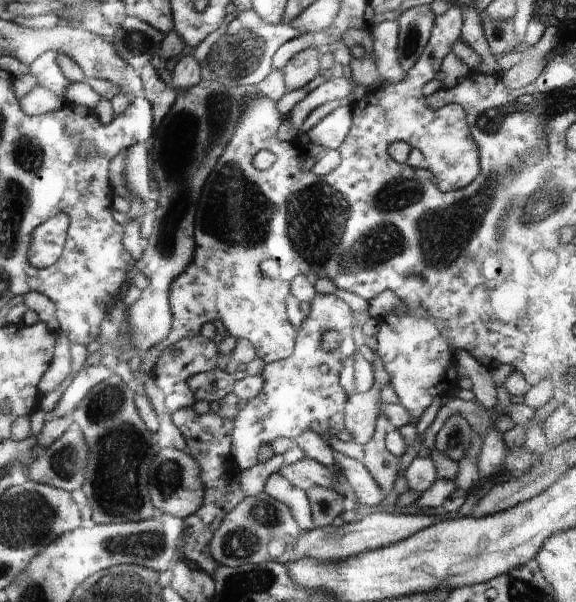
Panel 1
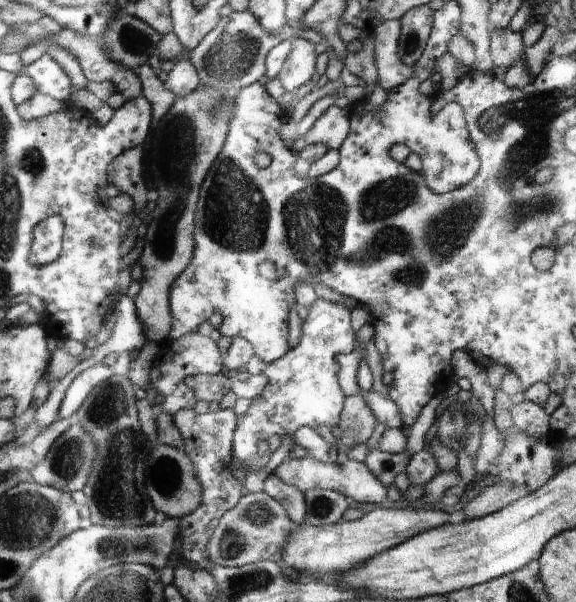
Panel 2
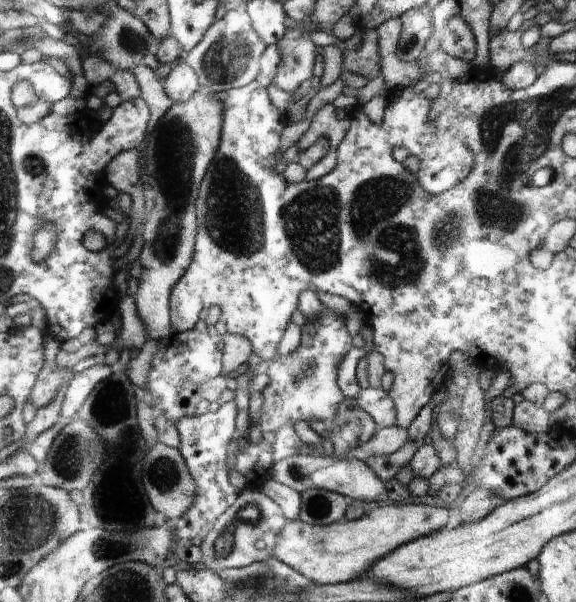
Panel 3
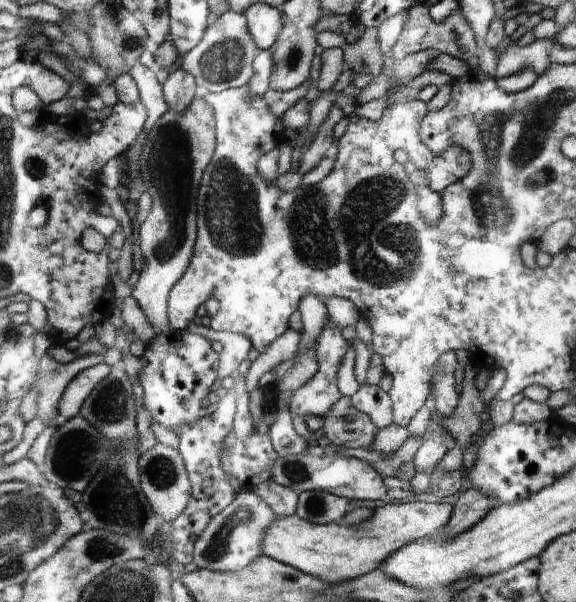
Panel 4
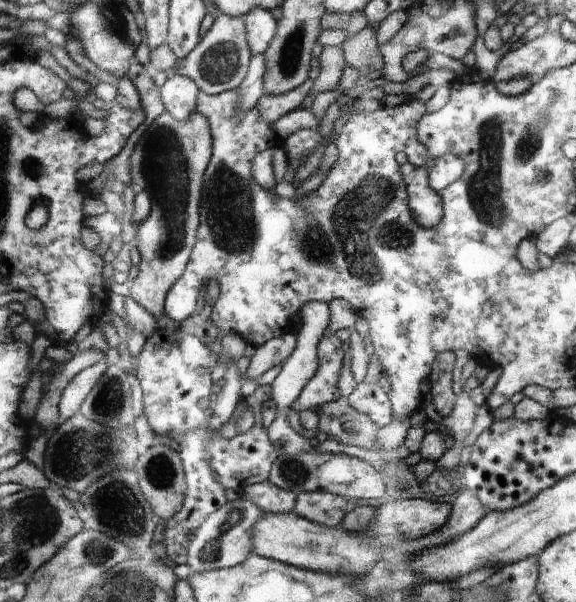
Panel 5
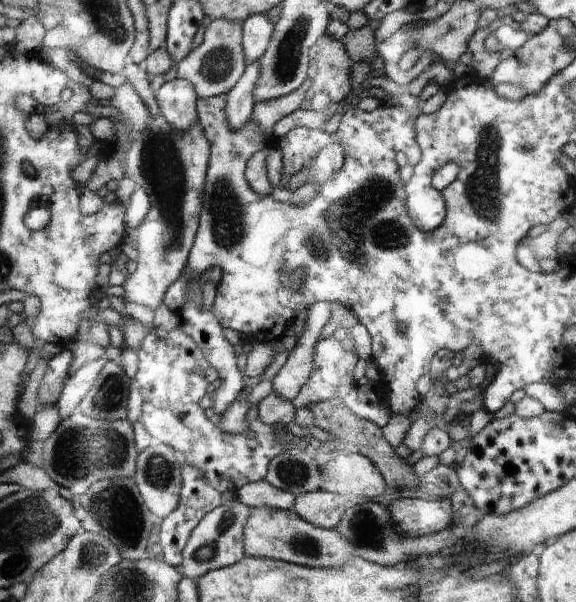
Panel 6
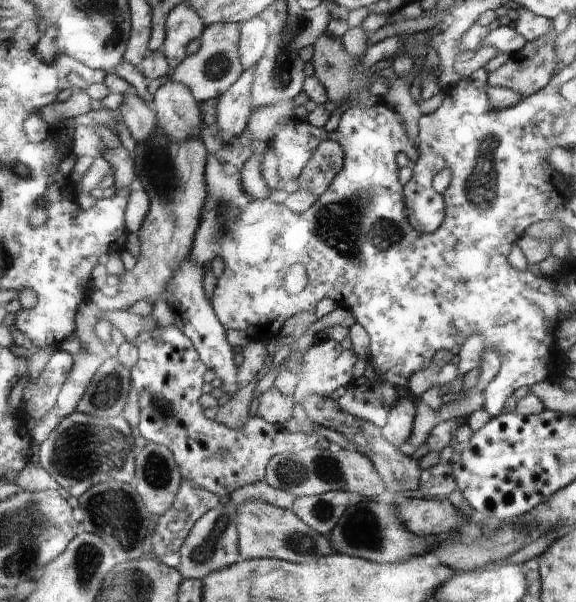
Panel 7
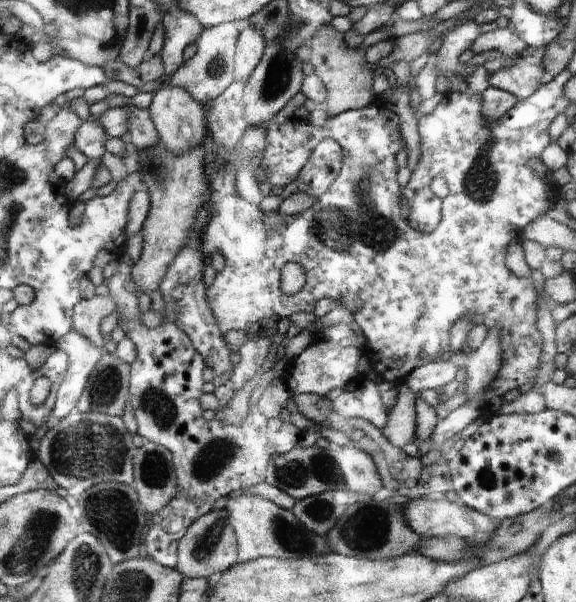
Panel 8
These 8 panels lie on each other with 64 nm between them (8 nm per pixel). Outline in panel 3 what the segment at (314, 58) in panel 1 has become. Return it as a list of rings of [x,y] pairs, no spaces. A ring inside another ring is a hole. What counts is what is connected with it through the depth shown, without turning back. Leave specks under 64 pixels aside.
[[[287,29],[285,35],[278,39],[282,60],[280,74],[276,85],[282,90],[293,93],[304,80],[312,76],[314,68],[314,43],[310,40],[310,33],[300,29]]]

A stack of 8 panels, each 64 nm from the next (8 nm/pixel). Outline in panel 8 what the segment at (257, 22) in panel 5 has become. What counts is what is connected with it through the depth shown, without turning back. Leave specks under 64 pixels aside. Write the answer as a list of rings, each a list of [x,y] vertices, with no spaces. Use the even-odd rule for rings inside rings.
[[[250,22],[246,28],[242,28],[240,38],[237,41],[235,54],[235,80],[248,80],[256,65],[262,58],[266,40],[262,31],[254,22]]]

